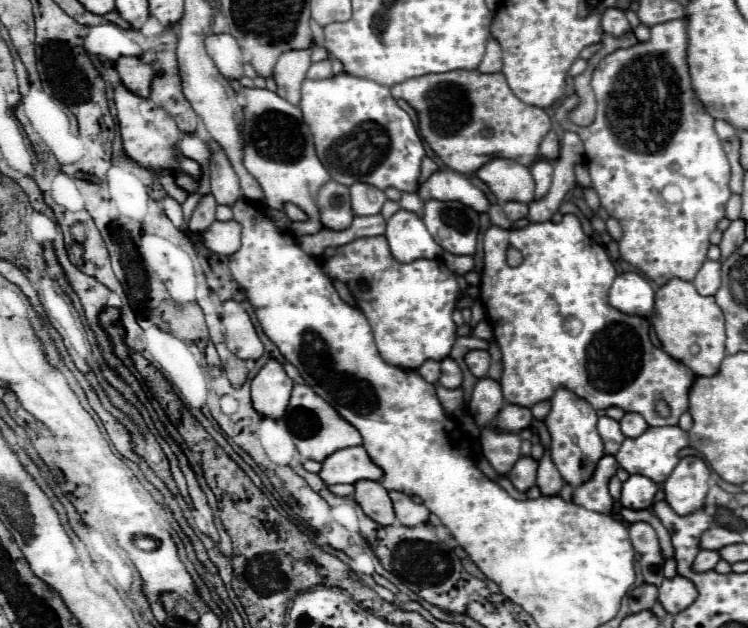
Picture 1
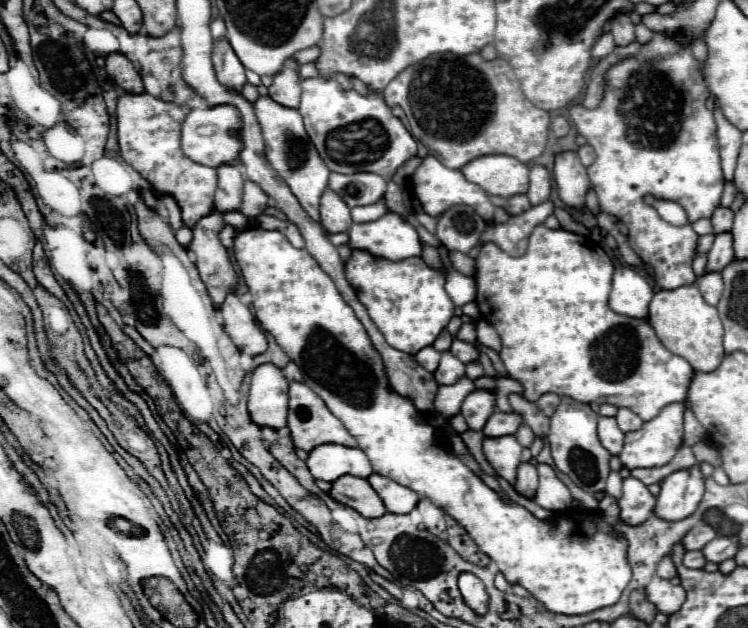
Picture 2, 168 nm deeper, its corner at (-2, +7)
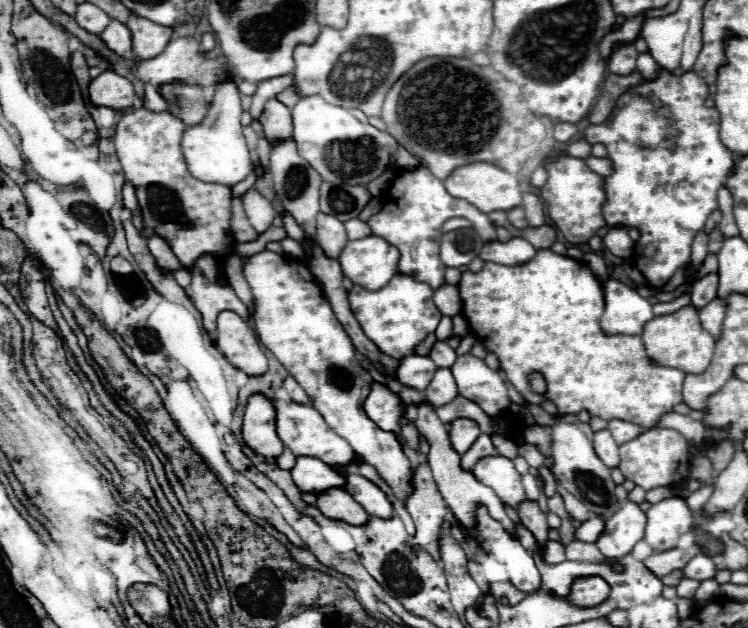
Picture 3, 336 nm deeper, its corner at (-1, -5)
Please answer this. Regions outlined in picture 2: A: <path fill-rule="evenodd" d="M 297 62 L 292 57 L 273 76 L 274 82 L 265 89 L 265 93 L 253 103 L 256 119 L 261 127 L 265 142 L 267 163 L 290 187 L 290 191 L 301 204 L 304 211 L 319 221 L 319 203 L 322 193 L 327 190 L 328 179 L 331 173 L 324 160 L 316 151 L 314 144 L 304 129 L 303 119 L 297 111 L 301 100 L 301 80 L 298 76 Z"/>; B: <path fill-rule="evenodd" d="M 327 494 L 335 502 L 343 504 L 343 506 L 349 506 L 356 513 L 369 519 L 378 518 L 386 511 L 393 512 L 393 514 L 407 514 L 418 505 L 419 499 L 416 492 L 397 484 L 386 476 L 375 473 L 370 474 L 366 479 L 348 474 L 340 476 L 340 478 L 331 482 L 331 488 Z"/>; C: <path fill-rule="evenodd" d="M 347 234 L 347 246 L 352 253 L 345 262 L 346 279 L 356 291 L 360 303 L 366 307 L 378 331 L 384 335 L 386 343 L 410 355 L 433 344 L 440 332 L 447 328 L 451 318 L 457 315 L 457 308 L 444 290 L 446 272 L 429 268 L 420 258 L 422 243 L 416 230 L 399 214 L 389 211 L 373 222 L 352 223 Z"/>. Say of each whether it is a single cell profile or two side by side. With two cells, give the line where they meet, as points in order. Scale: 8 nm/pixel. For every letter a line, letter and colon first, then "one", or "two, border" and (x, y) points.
A: two, border (265, 92), (277, 103), (296, 109)
B: two, border (366, 479), (381, 499), (386, 510)
C: two, border (351, 250), (363, 249), (377, 257), (393, 261), (419, 256)

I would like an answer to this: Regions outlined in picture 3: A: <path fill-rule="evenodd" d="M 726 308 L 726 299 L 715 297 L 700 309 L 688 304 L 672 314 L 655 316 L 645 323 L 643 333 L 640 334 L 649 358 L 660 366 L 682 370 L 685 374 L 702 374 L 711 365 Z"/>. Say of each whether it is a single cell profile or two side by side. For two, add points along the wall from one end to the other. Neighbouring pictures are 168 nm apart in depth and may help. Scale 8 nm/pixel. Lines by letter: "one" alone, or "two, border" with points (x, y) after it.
A: two, border (698, 309), (700, 323), (716, 338)

